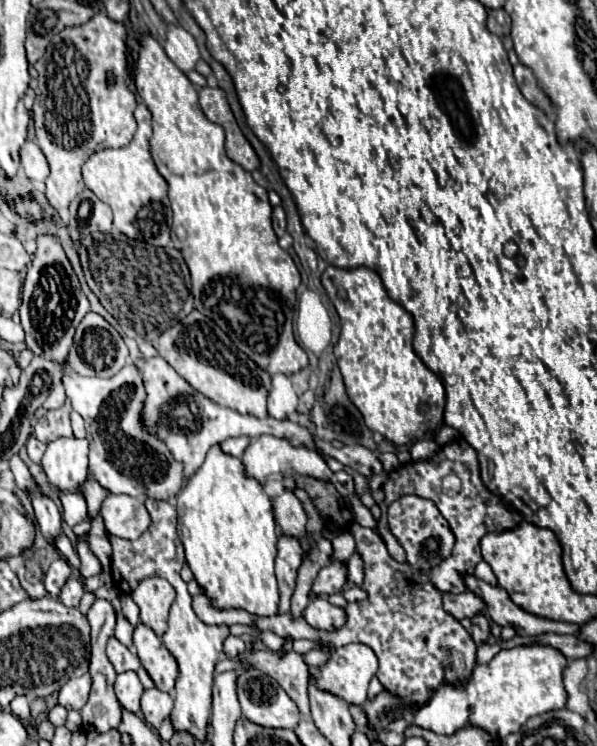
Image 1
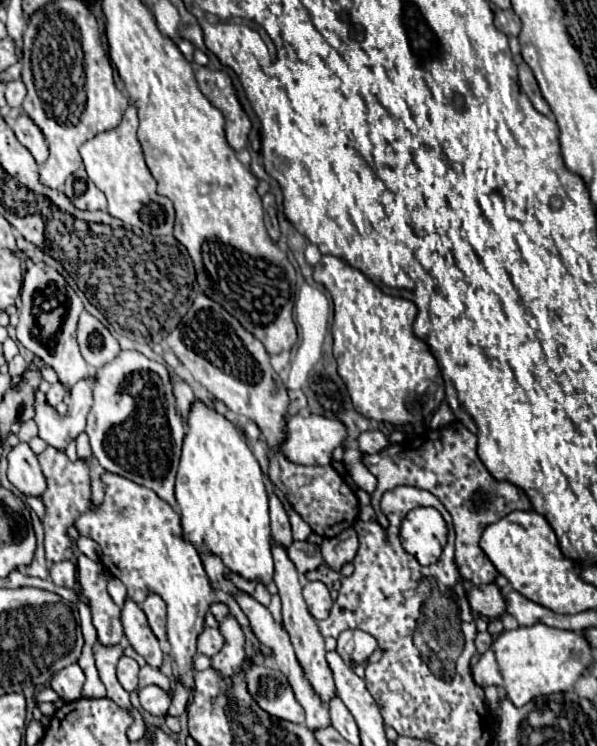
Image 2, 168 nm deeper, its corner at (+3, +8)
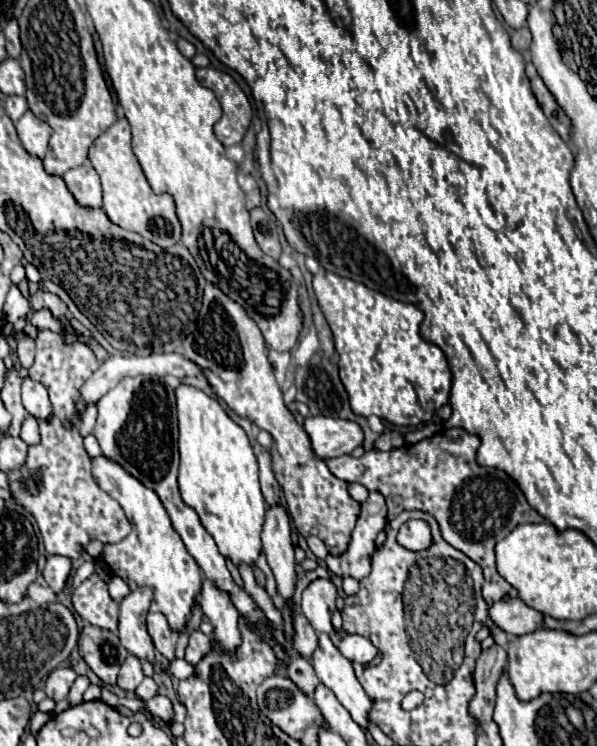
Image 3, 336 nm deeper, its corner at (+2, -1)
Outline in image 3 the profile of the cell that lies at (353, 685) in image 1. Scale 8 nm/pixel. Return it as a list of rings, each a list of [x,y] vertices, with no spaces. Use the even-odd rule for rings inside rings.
[[[346,634],[340,644],[338,644],[338,650],[350,660],[350,662],[360,662],[360,664],[368,664],[376,654],[378,650],[374,648],[374,644],[364,638],[364,636],[358,636],[358,634]]]

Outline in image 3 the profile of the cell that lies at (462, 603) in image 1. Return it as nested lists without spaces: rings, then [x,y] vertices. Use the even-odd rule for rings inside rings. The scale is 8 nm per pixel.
[[[504,596],[500,602],[490,606],[490,618],[504,632],[524,636],[524,634],[530,634],[542,626],[544,614],[540,614],[538,610],[532,610],[520,598]]]

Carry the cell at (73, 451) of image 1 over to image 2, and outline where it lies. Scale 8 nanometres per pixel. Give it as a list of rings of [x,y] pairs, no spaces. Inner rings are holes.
[[[81,379],[69,399],[69,411],[59,415],[45,401],[45,393],[37,391],[35,395],[35,423],[39,427],[39,437],[51,445],[53,449],[67,449],[71,441],[75,441],[85,431],[85,417],[91,407],[91,379]]]

